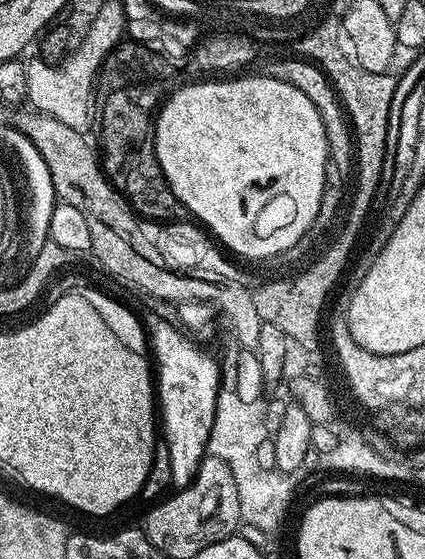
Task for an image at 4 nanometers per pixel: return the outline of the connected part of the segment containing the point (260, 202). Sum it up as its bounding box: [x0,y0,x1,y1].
[154,73,328,259]

